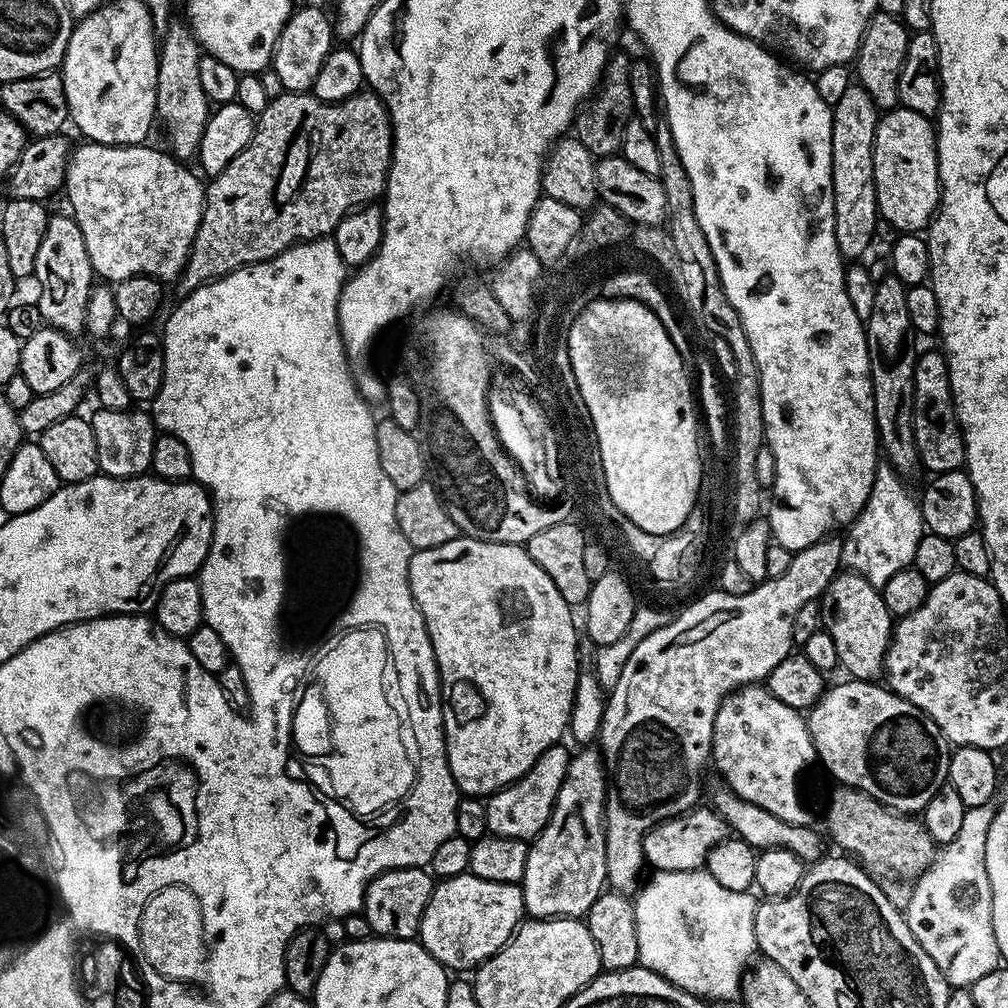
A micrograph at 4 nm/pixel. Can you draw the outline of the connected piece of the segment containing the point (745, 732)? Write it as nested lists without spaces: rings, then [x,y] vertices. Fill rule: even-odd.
[[[763,683],[746,684],[728,693],[714,718],[711,763],[716,763],[727,791],[762,806],[782,822],[811,825],[816,816],[812,771],[818,761],[808,721],[798,709],[779,701]]]

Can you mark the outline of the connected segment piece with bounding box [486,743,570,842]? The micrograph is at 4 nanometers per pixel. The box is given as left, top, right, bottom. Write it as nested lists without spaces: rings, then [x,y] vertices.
[[[559,743],[555,744],[553,748],[546,749],[527,774],[515,780],[513,784],[509,784],[508,787],[493,792],[491,796],[487,797],[488,832],[491,835],[505,836],[525,842],[535,840],[536,835],[544,829],[550,818],[556,795],[568,769],[570,752],[567,752],[564,747],[563,743]]]

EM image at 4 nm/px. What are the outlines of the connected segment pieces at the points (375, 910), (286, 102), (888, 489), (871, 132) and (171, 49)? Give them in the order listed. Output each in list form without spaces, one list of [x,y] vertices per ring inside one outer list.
[[[423,867],[391,868],[369,880],[364,892],[362,915],[370,922],[377,937],[385,940],[413,939],[420,931],[422,914],[430,902],[433,887],[433,877]]]
[[[361,90],[356,95],[346,98],[342,102],[328,104],[325,100],[319,100],[311,92],[283,92],[278,98],[269,100],[266,110],[258,114],[256,129],[250,138],[250,142],[238,155],[233,158],[217,176],[207,181],[204,194],[204,213],[200,219],[198,230],[194,234],[194,242],[190,246],[188,260],[184,264],[184,271],[180,273],[175,281],[177,297],[189,296],[194,290],[201,288],[203,284],[209,284],[212,280],[230,274],[247,264],[257,264],[263,260],[274,258],[282,254],[294,244],[306,240],[318,240],[335,233],[338,222],[349,212],[367,205],[375,198],[383,197],[384,188],[388,184],[388,170],[392,167],[392,123],[388,117],[386,106],[381,102],[380,97],[371,90]]]
[[[882,484],[879,485],[878,494],[868,497],[863,510],[847,529],[848,537],[843,537],[842,540],[843,567],[857,572],[877,586],[890,582],[894,574],[915,561],[918,542],[926,534],[919,499],[915,495],[912,497],[900,484]]]
[[[859,82],[849,83],[842,98],[832,108],[832,193],[834,194],[834,222],[836,223],[836,246],[841,257],[860,258],[872,240],[872,231],[878,224],[876,207],[876,183],[874,182],[874,158],[872,147],[876,137],[878,109]]]
[[[173,19],[168,27],[163,29],[162,41],[158,46],[160,61],[156,87],[156,115],[159,123],[164,123],[164,128],[168,131],[167,147],[171,155],[181,162],[188,162],[195,157],[200,145],[210,115],[210,102],[202,90],[202,81],[198,78],[198,62],[202,49],[191,27],[181,20]]]

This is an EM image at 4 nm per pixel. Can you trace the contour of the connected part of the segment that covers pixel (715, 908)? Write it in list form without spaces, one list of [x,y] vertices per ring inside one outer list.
[[[697,870],[695,872],[656,872],[653,877],[653,880],[649,884],[647,881],[634,896],[634,918],[636,919],[638,954],[640,955],[639,967],[648,968],[651,972],[657,972],[663,980],[668,980],[675,988],[680,988],[684,992],[691,994],[691,996],[701,997],[708,1002],[711,1002],[711,1000],[737,999],[740,996],[740,980],[744,976],[744,969],[748,967],[750,961],[758,952],[756,946],[757,897],[752,897],[753,893],[751,891],[726,890],[726,886],[721,886],[718,878],[714,878],[707,870]]]

